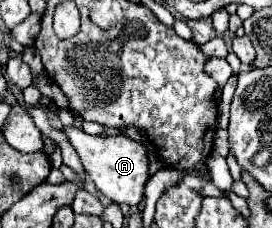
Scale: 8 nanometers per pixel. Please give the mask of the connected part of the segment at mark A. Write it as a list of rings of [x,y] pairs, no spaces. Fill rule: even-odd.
[[[67,127],[63,131],[69,137],[75,151],[79,153],[85,173],[105,197],[109,197],[115,203],[127,203],[129,207],[137,207],[143,201],[143,189],[151,175],[149,175],[147,151],[141,143],[127,139],[123,135],[117,135],[117,137],[89,135],[77,127]]]

